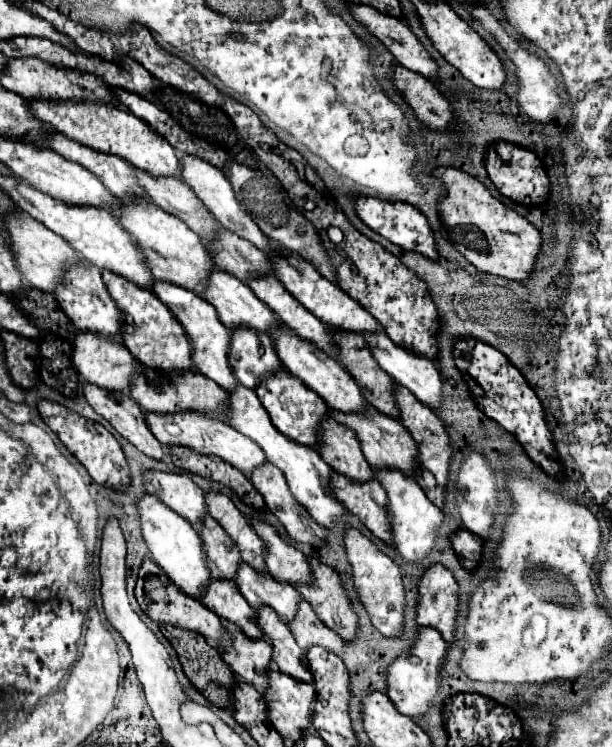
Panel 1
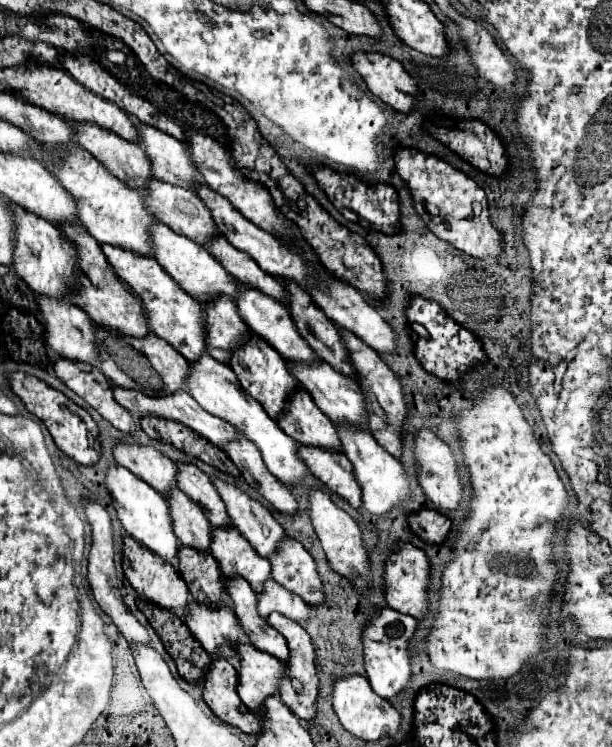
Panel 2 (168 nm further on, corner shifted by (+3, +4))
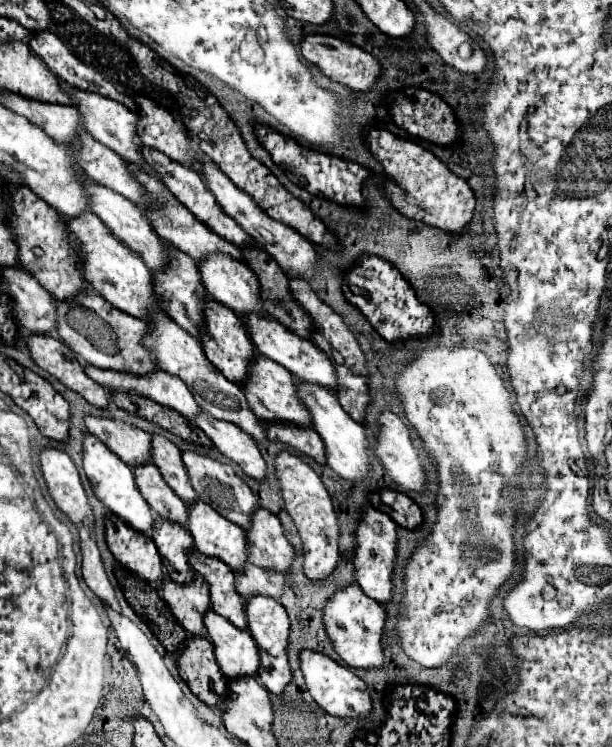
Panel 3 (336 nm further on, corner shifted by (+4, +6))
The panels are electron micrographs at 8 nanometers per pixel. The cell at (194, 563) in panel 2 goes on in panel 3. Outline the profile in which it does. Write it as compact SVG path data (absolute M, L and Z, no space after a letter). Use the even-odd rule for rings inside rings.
M157 520L153 526L153 542L163 558L167 576L177 584L191 582L195 570L189 566L189 552L195 550L195 546L189 530L175 522Z

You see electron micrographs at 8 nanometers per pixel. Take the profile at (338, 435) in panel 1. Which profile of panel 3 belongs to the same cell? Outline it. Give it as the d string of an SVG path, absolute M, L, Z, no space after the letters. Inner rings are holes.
M259 356L257 362L253 362L253 366L251 366L247 380L249 382L245 382L243 392L245 392L247 400L249 400L249 406L253 408L253 412L263 422L267 422L267 424L287 422L287 424L295 424L295 426L313 428L311 414L309 414L309 410L305 410L305 406L299 400L299 394L297 394L297 386L293 382L293 376L281 364L269 360L265 356Z

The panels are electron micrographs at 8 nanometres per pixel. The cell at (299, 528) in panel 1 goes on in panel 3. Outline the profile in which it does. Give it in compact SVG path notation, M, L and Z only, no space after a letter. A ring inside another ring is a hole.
M203 412L195 418L195 422L213 440L217 450L229 460L237 462L247 476L255 480L265 480L267 464L253 438L249 438L249 434L245 434L231 422L221 422Z

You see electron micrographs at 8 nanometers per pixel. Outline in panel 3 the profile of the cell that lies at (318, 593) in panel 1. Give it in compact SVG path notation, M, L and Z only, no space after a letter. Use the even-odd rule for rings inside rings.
M263 508L257 510L253 516L253 526L247 530L247 538L251 564L273 572L291 572L295 548L285 538L277 516Z

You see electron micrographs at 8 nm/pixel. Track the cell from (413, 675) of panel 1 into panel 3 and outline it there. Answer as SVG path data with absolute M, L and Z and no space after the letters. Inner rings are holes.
M351 584L339 590L325 606L327 634L333 640L333 646L337 654L341 656L341 660L349 664L351 668L381 670L385 666L385 654L383 654L383 644L381 644L385 622L387 622L387 610L383 608L383 604L365 596L361 586L357 584Z

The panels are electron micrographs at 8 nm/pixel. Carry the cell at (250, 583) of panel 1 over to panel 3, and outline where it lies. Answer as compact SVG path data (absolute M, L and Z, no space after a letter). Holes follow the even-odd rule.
M195 502L189 506L189 524L187 530L195 540L195 548L211 558L219 558L235 572L245 568L249 550L247 536L241 526L221 518L217 510L213 510L205 502Z

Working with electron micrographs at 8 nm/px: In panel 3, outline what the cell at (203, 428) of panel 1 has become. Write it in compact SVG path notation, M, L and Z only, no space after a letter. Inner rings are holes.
M91 364L85 366L85 374L89 378L93 378L97 384L101 384L103 388L107 390L117 390L117 392L135 392L135 394L141 394L165 408L171 408L175 412L179 412L181 416L189 418L189 420L195 420L195 414L201 412L201 408L197 406L193 394L187 390L187 386L177 378L177 376L171 376L163 370L157 370L155 374L147 374L147 376L131 376L131 374L125 374L125 372L113 372L113 370L101 370L101 368L95 368Z

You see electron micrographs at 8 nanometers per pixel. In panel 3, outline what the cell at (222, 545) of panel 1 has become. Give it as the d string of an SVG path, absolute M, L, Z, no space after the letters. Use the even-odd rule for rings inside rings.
M155 464L135 468L135 480L149 502L149 506L169 522L177 522L181 526L187 526L189 522L189 506L169 488L169 484L163 480L161 472L157 470Z

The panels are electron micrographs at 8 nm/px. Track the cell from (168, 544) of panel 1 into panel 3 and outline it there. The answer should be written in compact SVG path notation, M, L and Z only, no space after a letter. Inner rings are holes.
M87 436L85 442L83 442L83 468L85 468L85 474L93 486L93 492L95 496L113 512L117 514L123 522L127 522L133 530L141 532L141 534L147 534L151 536L151 530L153 530L153 524L157 520L157 512L145 502L145 498L141 496L139 488L137 488L137 482L135 482L135 474L133 474L133 468L129 468L125 462L121 462L103 442L99 442L95 436Z

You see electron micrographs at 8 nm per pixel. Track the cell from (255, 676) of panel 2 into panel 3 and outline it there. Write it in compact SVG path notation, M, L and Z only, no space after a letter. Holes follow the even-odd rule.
M217 612L205 614L205 626L215 646L215 658L227 678L257 676L261 656L251 634L225 622Z

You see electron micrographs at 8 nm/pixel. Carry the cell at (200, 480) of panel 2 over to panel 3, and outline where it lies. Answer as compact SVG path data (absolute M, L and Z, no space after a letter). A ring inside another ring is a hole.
M153 436L153 462L179 498L183 498L187 504L197 502L197 492L189 482L189 474L185 474L181 452L173 442L163 436Z

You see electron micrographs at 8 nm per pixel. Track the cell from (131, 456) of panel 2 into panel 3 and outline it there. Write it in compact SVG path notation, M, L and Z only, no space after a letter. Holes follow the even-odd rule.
M87 416L85 426L89 434L97 436L127 466L139 468L145 464L153 464L151 434L139 430L137 426L97 416Z

